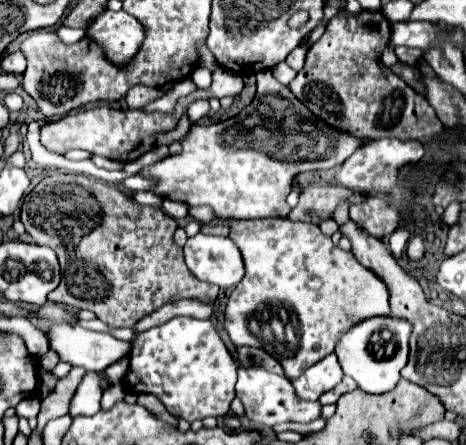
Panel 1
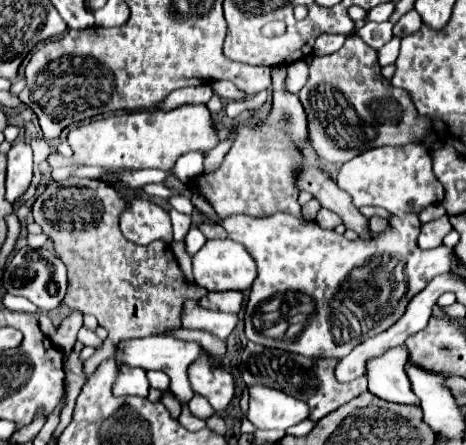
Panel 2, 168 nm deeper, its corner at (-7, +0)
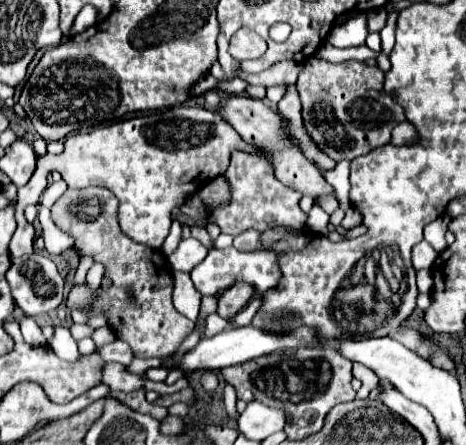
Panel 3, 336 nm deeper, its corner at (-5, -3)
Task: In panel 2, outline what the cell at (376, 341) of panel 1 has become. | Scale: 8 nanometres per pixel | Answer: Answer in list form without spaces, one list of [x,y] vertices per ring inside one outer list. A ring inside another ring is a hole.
[[[403,344],[389,348],[377,358],[367,360],[365,370],[369,380],[369,390],[387,402],[419,404],[419,398],[413,394],[405,370],[407,362],[409,362],[409,352]]]

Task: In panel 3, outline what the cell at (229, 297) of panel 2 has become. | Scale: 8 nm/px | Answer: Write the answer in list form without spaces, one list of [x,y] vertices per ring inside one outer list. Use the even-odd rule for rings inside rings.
[[[235,283],[235,287],[231,287],[229,291],[225,291],[221,295],[217,313],[225,319],[233,317],[235,313],[239,313],[249,303],[253,293],[255,293],[255,287],[251,283]]]

